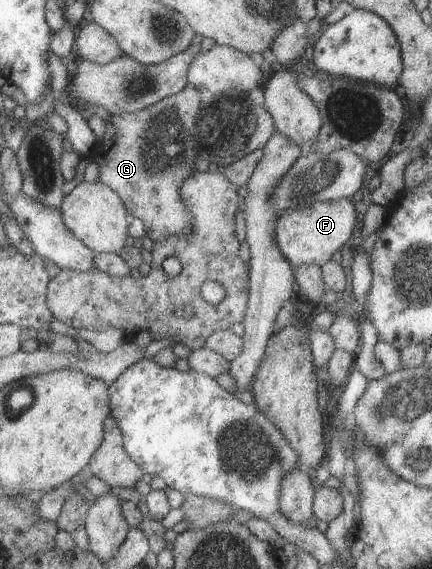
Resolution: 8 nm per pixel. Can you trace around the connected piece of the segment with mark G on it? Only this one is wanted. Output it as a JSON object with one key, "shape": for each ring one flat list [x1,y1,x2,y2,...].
{"shape":[[186,84,180,93,136,113,112,116,105,134,92,148,91,160,99,165,98,179,120,195,131,219,142,220,153,242,192,231,193,217,180,197,180,185,192,171,213,168,205,158,196,157,200,97,197,87]]}

